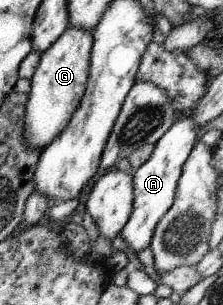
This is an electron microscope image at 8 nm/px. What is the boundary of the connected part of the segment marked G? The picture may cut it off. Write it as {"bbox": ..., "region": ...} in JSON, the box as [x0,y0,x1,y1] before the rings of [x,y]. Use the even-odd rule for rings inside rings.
{"bbox":[23,27,93,152],"region":[[[67,27],[54,43],[39,54],[39,60],[30,80],[27,94],[23,135],[29,149],[39,147],[41,152],[65,127],[78,107],[89,72],[93,37],[85,29]]]}

